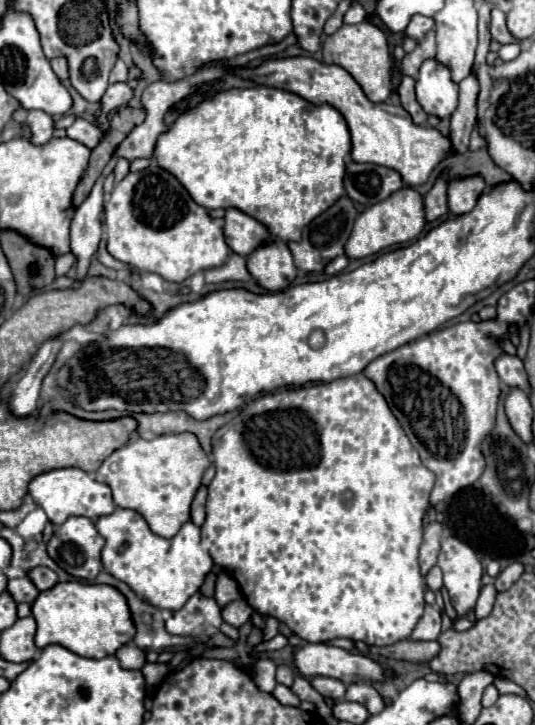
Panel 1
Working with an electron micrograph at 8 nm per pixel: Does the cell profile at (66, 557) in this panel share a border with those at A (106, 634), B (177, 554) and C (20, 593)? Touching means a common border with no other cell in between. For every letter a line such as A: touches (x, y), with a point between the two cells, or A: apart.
A: touches (86, 581)
B: touches (102, 546)
C: apart

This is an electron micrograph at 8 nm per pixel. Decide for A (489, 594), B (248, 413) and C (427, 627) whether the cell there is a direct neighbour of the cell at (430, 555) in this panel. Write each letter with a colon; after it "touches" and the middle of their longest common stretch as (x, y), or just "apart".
A: apart
B: touches (418, 554)
C: apart

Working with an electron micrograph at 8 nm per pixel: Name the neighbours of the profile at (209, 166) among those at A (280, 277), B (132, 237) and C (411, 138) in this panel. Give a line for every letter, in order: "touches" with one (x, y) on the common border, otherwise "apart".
A: touches (280, 239)
B: touches (180, 183)
C: touches (316, 105)

